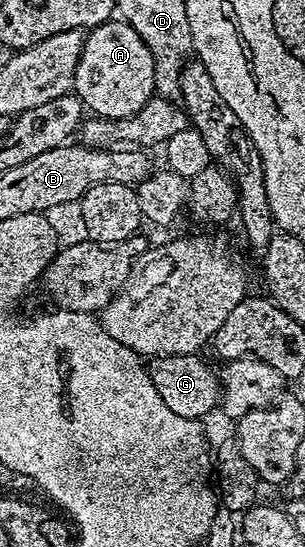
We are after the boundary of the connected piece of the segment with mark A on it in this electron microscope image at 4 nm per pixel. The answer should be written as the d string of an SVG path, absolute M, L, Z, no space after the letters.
M112 18L103 24L98 24L95 28L86 33L81 50L81 58L77 62L75 71L74 95L83 101L83 107L88 113L105 120L124 120L137 110L141 110L147 105L155 91L155 67L153 66L153 54L149 54L149 46L133 30L133 26L122 18Z

